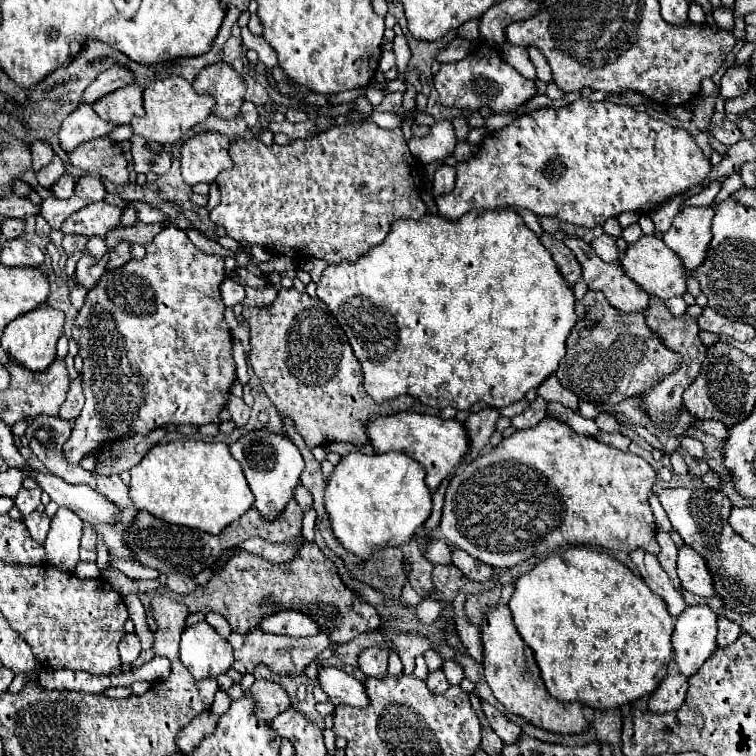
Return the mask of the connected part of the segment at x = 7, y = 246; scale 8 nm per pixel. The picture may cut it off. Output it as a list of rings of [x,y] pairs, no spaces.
[[[23,238],[7,240],[1,250],[1,264],[15,266],[15,268],[41,268],[43,266],[43,252]]]

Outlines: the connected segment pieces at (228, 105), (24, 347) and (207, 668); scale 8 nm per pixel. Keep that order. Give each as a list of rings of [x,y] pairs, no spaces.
[[[225,62],[211,64],[203,68],[193,80],[193,88],[215,100],[213,114],[223,120],[233,120],[239,116],[239,108],[245,96],[243,78]]]
[[[39,306],[29,314],[23,314],[15,318],[11,324],[7,324],[7,328],[1,334],[1,346],[9,354],[9,358],[21,364],[23,368],[29,368],[33,372],[43,372],[55,360],[55,344],[63,334],[63,322],[65,316],[61,310],[55,310],[51,306]]]
[[[207,622],[191,624],[185,628],[179,656],[197,680],[227,674],[233,664],[231,644],[221,638]]]

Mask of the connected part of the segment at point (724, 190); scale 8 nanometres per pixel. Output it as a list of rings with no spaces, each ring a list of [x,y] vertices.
[[[735,172],[727,177],[725,180],[723,187],[721,188],[719,194],[715,198],[715,204],[721,203],[726,198],[731,197],[733,192],[739,190],[744,186],[743,182],[741,182],[741,177],[739,172]]]

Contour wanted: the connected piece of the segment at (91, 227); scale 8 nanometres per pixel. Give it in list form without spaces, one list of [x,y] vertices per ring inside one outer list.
[[[95,202],[75,214],[71,214],[63,224],[63,234],[83,234],[83,236],[105,236],[121,218],[121,208],[107,204],[107,202]]]

